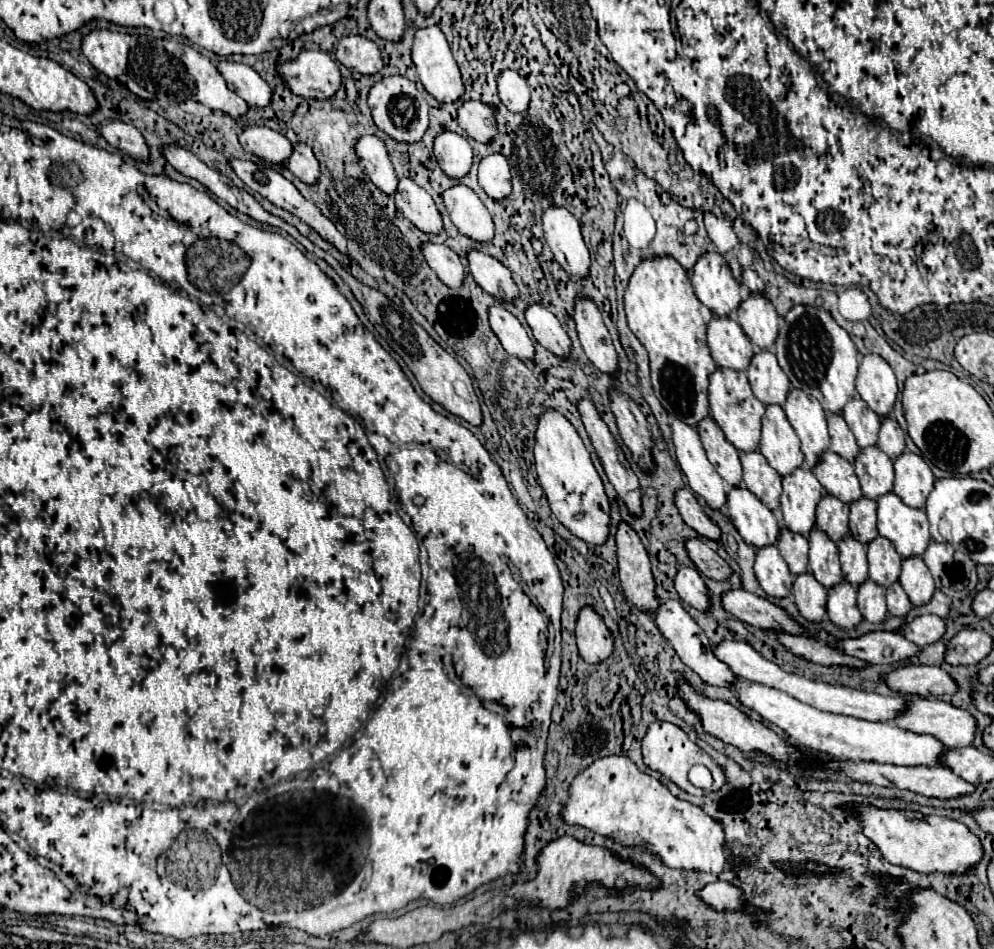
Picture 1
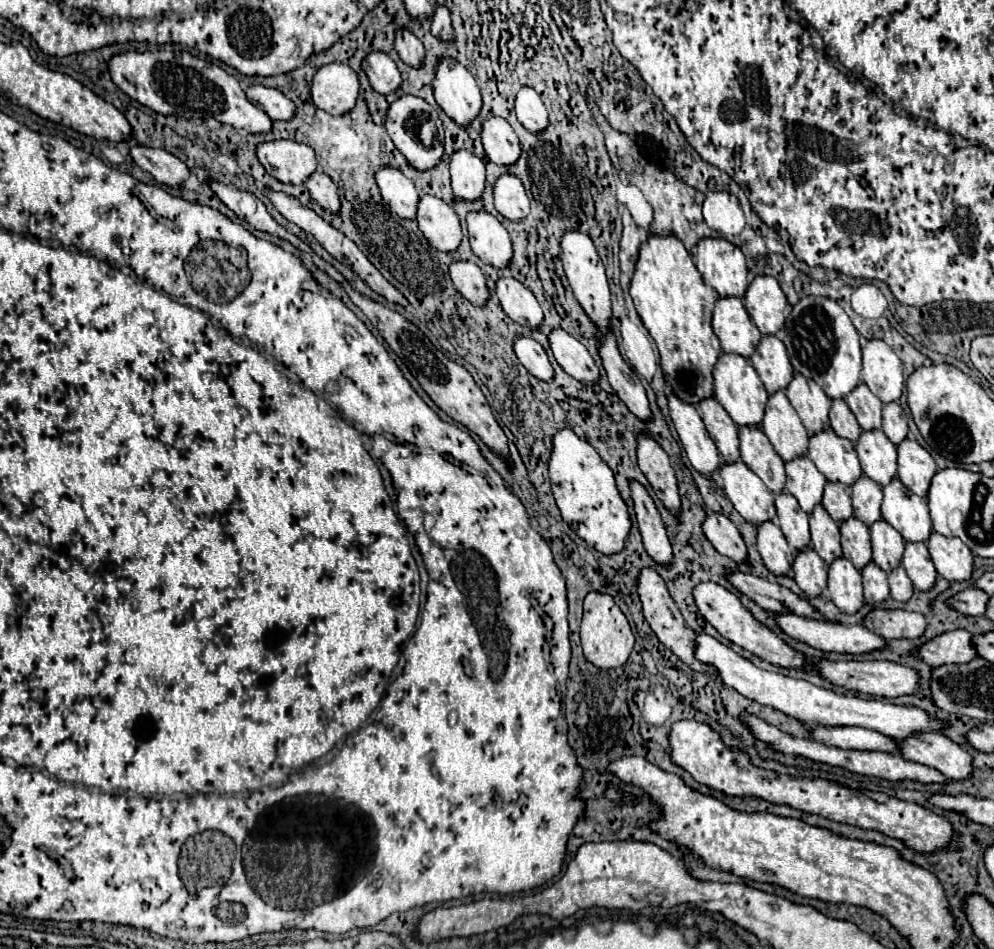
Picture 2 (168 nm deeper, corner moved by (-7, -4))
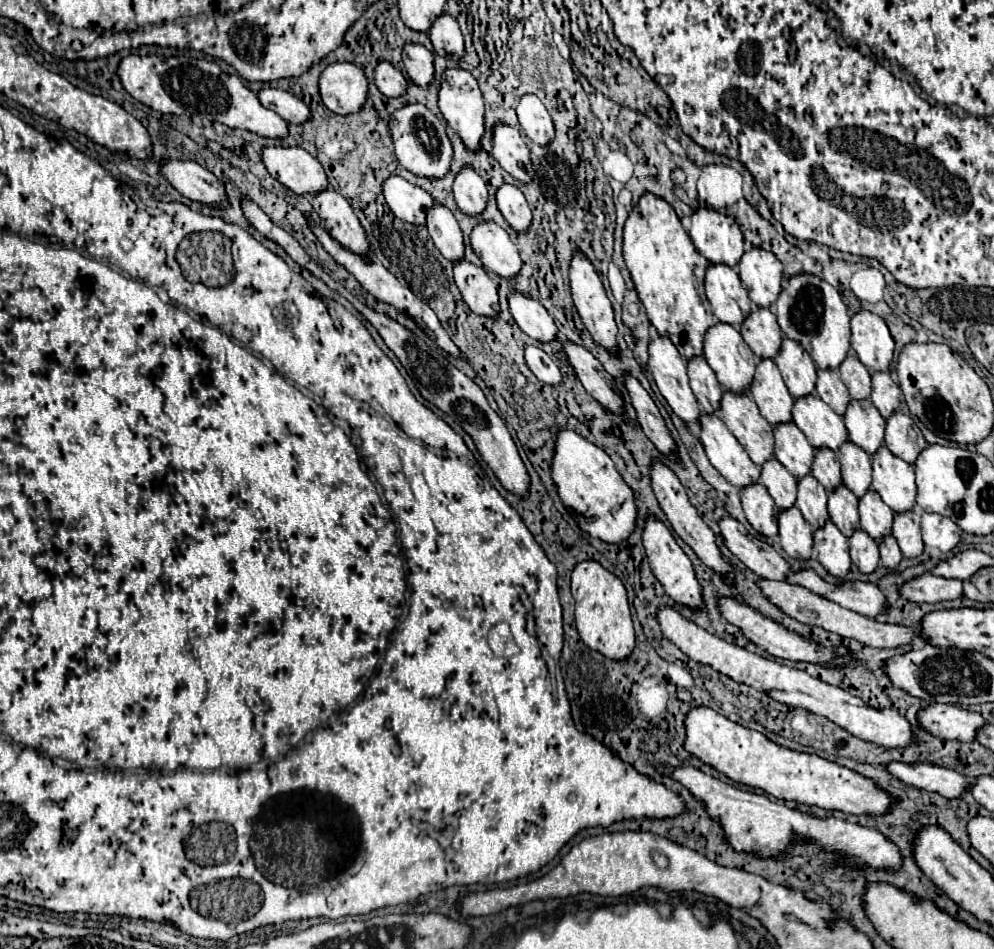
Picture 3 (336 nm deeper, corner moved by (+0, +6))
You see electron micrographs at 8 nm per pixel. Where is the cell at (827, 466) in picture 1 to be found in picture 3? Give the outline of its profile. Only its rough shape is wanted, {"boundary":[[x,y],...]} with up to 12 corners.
{"boundary":[[814,394],[794,400],[792,420],[814,448],[838,450],[842,416]]}

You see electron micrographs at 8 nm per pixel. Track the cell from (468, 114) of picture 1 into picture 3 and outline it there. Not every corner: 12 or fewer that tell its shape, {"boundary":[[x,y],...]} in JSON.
{"boundary":[[494,128],[494,158],[520,182],[532,182],[530,150],[520,132]]}

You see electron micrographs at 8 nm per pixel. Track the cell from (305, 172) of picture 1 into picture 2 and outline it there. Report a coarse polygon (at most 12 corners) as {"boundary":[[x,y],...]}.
{"boundary":[[313,172],[305,186],[311,198],[329,212],[339,212],[335,182]]}

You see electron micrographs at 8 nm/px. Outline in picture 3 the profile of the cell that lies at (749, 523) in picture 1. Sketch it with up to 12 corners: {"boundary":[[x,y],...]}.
{"boundary":[[700,414],[700,442],[712,466],[734,486],[760,470],[716,414]]}

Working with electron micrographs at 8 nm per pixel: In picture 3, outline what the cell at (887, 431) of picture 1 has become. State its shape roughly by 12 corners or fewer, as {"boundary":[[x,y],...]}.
{"boundary":[[890,372],[872,374],[870,398],[884,418],[900,406]]}

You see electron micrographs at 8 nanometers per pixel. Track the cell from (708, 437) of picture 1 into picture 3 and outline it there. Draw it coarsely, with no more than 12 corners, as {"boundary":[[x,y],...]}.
{"boundary":[[704,356],[688,360],[690,388],[702,412],[720,408],[722,386]]}

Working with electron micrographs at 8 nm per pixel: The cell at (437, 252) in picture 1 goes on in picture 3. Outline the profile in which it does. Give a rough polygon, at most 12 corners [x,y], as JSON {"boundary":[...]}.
{"boundary":[[456,262],[454,280],[472,312],[500,312],[496,284],[484,268]]}

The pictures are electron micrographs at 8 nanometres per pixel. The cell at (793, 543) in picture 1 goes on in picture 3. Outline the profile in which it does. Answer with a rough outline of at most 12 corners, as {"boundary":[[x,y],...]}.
{"boundary":[[776,460],[762,464],[764,484],[780,510],[796,502],[796,478]]}

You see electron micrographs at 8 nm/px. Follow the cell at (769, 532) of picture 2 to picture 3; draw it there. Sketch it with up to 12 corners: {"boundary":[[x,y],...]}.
{"boundary":[[758,482],[740,492],[748,522],[776,536],[776,514],[768,490]]}

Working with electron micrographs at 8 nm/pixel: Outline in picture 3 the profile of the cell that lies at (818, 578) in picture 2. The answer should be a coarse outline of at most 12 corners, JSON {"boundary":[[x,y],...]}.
{"boundary":[[796,506],[778,514],[788,556],[812,556],[812,526]]}

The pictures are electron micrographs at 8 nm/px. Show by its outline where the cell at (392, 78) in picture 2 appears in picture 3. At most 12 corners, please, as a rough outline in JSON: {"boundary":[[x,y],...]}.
{"boundary":[[390,62],[376,66],[376,86],[388,98],[406,94],[408,80]]}

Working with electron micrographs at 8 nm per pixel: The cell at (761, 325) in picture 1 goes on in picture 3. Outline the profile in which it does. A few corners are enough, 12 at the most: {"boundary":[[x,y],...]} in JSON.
{"boundary":[[750,248],[738,274],[756,306],[782,290],[782,262]]}

